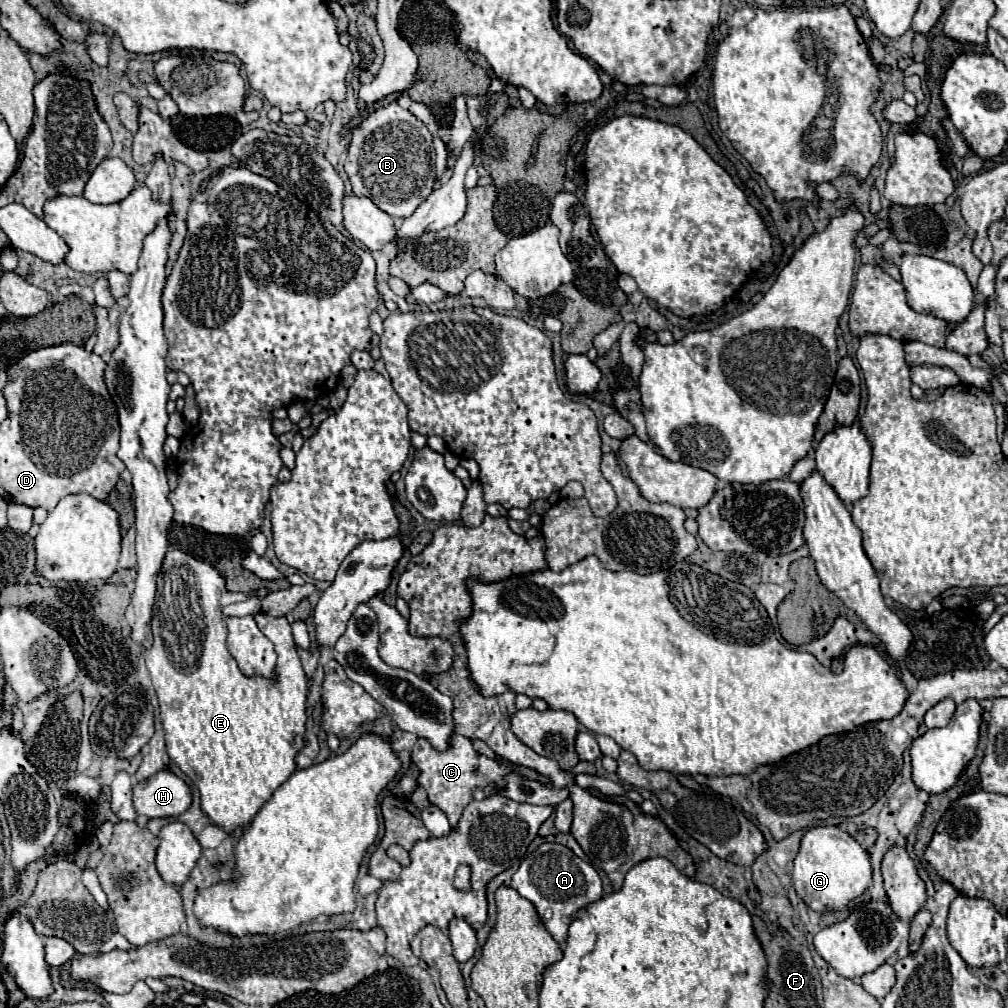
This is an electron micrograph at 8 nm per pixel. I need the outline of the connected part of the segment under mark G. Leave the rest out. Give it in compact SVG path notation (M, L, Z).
M814 827L810 829L800 843L800 851L794 859L794 869L792 869L792 883L798 893L798 897L816 913L832 913L846 909L848 903L856 897L860 897L870 885L872 885L872 867L870 867L870 855L868 851L852 839L844 829L840 827Z

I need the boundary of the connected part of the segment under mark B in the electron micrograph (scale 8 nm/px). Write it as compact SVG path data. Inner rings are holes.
M398 101L374 111L358 127L352 129L348 157L344 169L350 177L352 191L358 197L368 197L376 207L392 217L410 217L434 189L434 143L428 127L416 119Z

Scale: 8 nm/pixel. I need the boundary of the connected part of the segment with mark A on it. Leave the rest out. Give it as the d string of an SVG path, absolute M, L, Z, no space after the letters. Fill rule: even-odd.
M542 843L538 849L534 849L520 863L510 881L510 887L514 887L524 899L534 903L542 923L558 943L564 943L574 911L602 897L602 881L596 869L560 843Z

